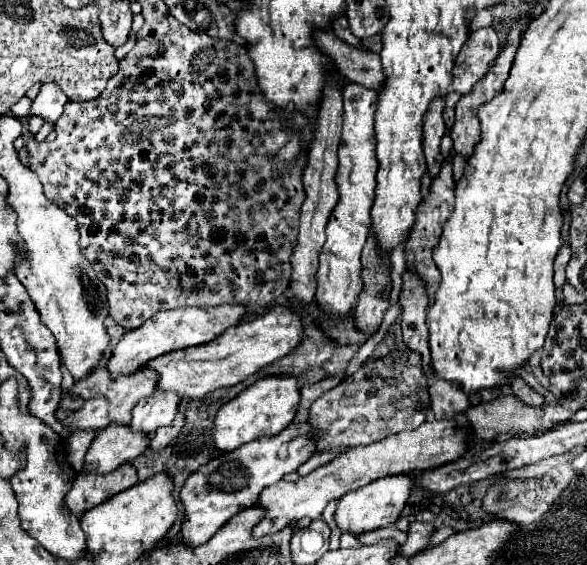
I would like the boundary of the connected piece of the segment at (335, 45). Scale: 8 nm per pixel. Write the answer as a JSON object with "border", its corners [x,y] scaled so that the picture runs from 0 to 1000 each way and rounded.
{"border":[[[564,53],[537,60],[537,78],[571,106],[581,131],[595,145],[618,149],[632,159],[646,159],[646,152],[652,149],[646,96],[632,88],[618,92],[612,85],[601,85],[591,74],[578,71]]]}

